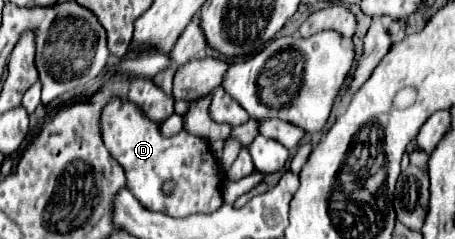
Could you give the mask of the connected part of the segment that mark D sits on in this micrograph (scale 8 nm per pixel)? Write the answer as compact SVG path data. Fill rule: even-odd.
M114 98L104 108L102 138L108 152L126 172L126 188L146 210L180 218L214 212L224 204L220 194L220 168L208 150L206 140L184 130L176 136L164 138L158 122L144 118L144 114L132 106L132 102L120 98ZM170 178L176 178L176 192L172 196L164 196L162 184Z

